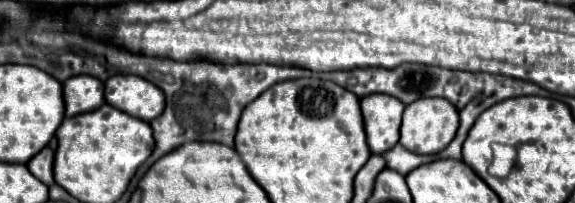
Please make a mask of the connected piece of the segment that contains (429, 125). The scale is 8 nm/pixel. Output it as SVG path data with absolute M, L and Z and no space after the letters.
M440 97L434 99L418 99L414 103L410 103L404 109L404 117L402 117L402 127L400 127L400 145L404 145L408 151L418 153L418 155L434 155L440 153L442 149L446 149L450 145L450 141L456 137L460 125L460 117L456 107Z

